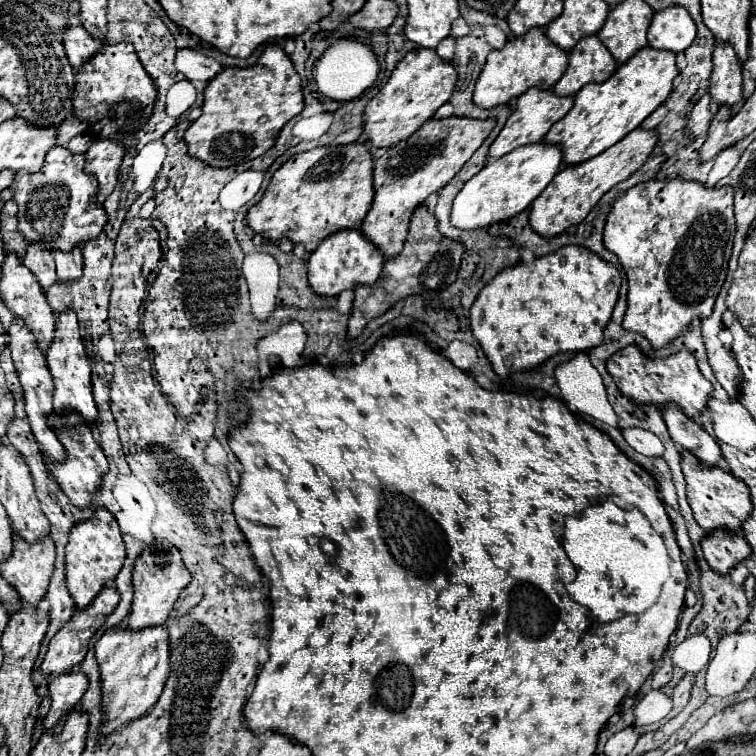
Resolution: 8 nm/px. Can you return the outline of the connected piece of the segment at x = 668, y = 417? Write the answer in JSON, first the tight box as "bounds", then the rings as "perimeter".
{"bounds":[661,406,721,466],"perimeter":[[[663,406],[661,414],[675,444],[693,452],[707,466],[715,466],[721,460],[721,448],[715,438],[709,436],[693,418],[687,418],[679,406]]]}

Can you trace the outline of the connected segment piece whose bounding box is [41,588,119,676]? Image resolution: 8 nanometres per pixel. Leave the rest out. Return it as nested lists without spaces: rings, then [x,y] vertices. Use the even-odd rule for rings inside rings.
[[[103,588],[95,600],[91,602],[91,606],[83,608],[83,610],[77,610],[71,618],[71,622],[67,622],[67,626],[63,626],[55,638],[51,638],[49,642],[49,650],[45,654],[45,660],[41,664],[41,672],[43,674],[51,674],[51,676],[57,676],[57,674],[63,674],[63,672],[73,672],[79,668],[81,660],[85,658],[87,654],[87,646],[89,646],[89,640],[93,638],[93,634],[103,626],[103,622],[107,620],[107,616],[115,610],[119,602],[119,592],[115,588]]]

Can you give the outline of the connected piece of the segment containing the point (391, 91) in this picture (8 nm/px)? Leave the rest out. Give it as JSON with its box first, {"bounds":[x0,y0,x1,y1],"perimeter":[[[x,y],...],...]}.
{"bounds":[363,48,455,146],"perimeter":[[[431,48],[411,50],[391,72],[387,84],[377,92],[375,98],[369,100],[363,112],[363,132],[367,140],[377,146],[393,146],[401,140],[409,138],[415,130],[419,130],[439,106],[443,106],[455,88],[455,66],[437,56]]]}

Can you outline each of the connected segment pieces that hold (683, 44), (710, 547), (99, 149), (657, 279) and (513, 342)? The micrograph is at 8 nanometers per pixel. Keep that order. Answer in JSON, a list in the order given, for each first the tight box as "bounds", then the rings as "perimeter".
[{"bounds":[647,6,695,52],"perimeter":[[[671,6],[653,16],[647,32],[647,42],[655,50],[685,52],[695,40],[695,22],[683,6]]]},{"bounds":[701,528,751,574],"perimeter":[[[725,528],[707,534],[701,540],[701,548],[709,566],[719,574],[727,574],[737,562],[745,560],[751,554],[751,546],[743,534]]]},{"bounds":[85,140,125,204],"perimeter":[[[95,140],[91,148],[85,152],[85,172],[91,172],[99,180],[99,204],[113,192],[117,184],[117,172],[123,160],[125,148],[121,142],[111,140]]]},{"bounds":[603,178,733,348],"perimeter":[[[685,178],[647,180],[627,190],[611,208],[603,242],[615,252],[629,282],[625,330],[643,334],[653,348],[673,342],[693,318],[707,318],[725,282],[733,250],[731,186],[707,188]]]},{"bounds":[471,246,621,378],"perimeter":[[[565,246],[557,254],[537,258],[533,264],[517,264],[499,272],[477,296],[471,306],[471,330],[491,368],[499,378],[509,378],[513,372],[527,372],[541,366],[559,352],[589,352],[603,342],[603,330],[611,320],[621,286],[619,270],[589,250]]]}]

